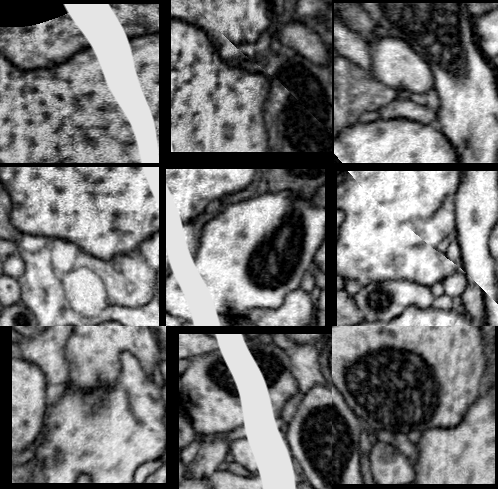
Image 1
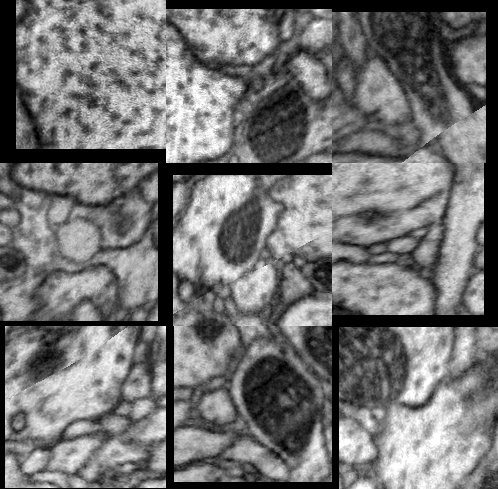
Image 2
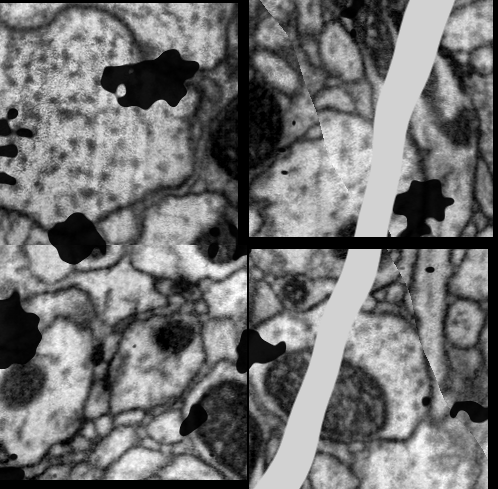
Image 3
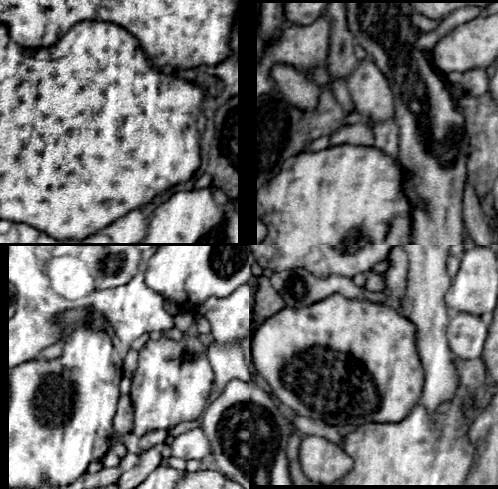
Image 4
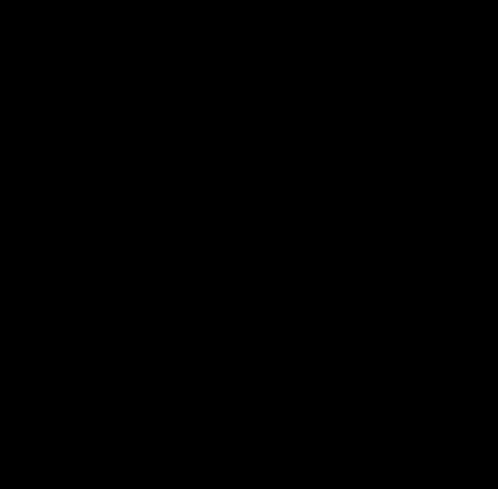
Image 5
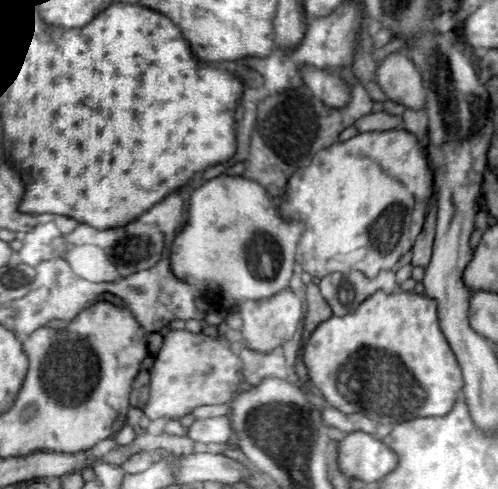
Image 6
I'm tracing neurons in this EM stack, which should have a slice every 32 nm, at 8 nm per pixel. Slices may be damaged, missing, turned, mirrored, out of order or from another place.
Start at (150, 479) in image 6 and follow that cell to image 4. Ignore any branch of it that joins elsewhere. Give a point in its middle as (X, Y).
(161, 486)

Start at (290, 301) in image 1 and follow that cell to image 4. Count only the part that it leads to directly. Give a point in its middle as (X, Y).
(232, 318)

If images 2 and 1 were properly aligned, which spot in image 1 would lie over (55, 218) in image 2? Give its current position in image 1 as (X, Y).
(59, 265)

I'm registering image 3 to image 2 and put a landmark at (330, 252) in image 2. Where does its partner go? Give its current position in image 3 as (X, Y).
(298, 265)

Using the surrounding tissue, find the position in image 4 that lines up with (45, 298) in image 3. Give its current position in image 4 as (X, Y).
(67, 312)

